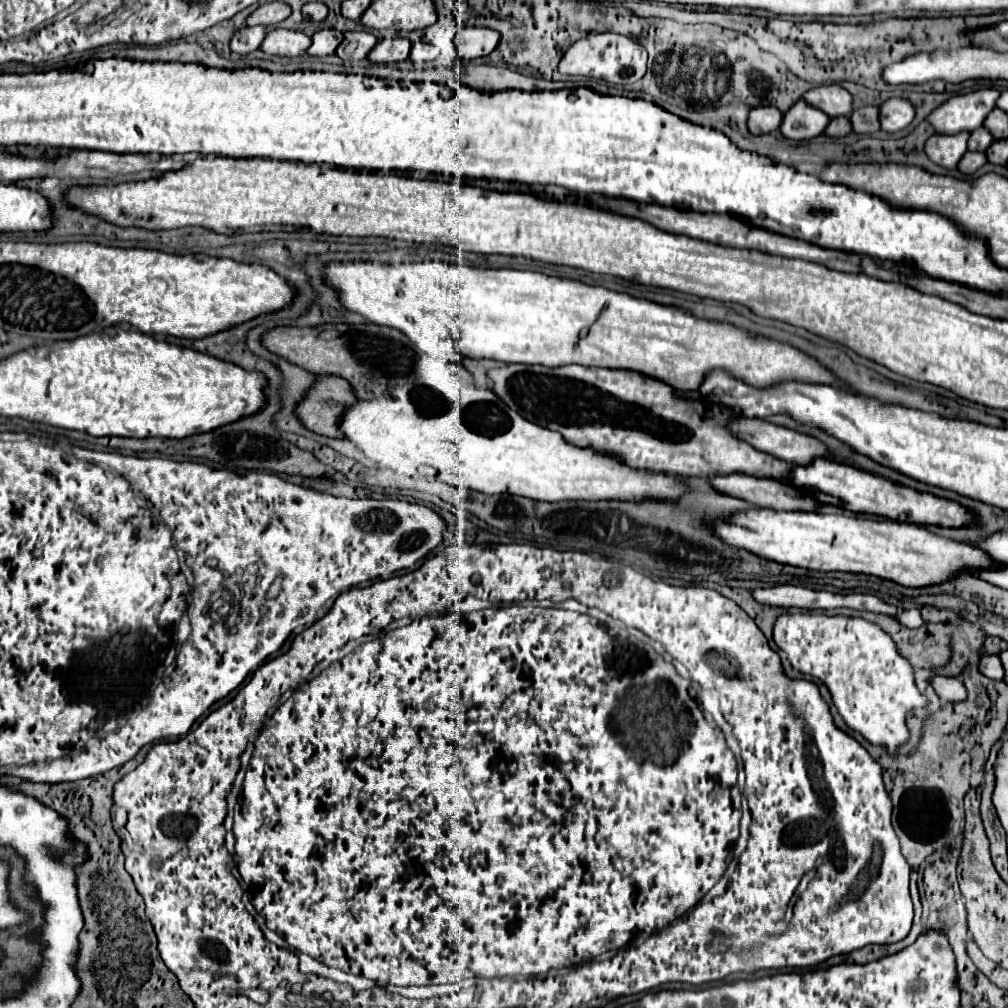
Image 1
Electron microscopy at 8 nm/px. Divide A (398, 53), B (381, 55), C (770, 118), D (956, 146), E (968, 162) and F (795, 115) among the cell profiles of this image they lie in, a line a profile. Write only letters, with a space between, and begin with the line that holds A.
A B
C
D
E
F

